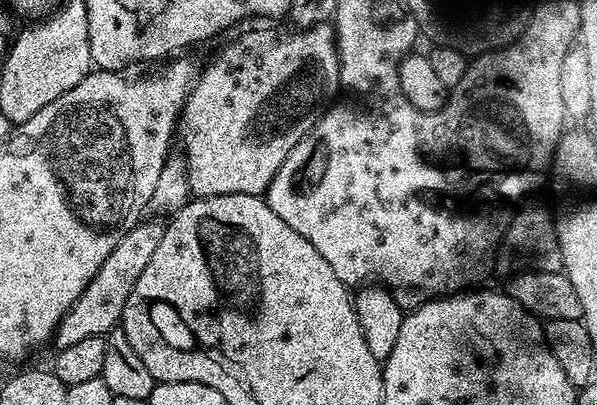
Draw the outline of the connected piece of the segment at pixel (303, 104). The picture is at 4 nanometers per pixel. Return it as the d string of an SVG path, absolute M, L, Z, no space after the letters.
M323 22L290 31L294 32L267 44L264 33L246 32L239 40L224 45L207 62L206 69L197 73L176 125L176 136L182 139L181 151L186 161L187 186L195 197L220 194L262 196L284 158L292 154L292 146L309 132L324 105L335 99L340 85L338 46L333 27Z

